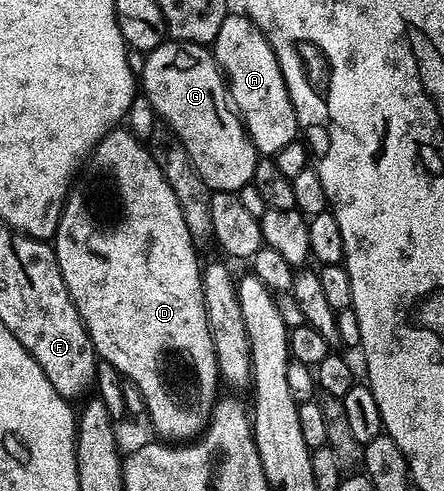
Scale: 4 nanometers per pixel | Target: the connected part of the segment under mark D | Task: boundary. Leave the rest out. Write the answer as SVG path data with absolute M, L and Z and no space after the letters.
M115 129L108 132L94 148L85 167L81 172L81 175L83 174L82 180L80 180L80 175L80 178L73 184L72 190L66 196L62 215L58 218L58 229L55 231L52 240L65 294L68 296L69 302L73 303L78 311L78 316L82 318L83 325L86 326L86 332L90 335L90 340L94 346L95 356L101 362L112 364L119 375L136 384L140 389L140 393L146 402L148 420L150 419L151 425L163 435L159 436L166 441L193 440L205 432L210 422L216 396L219 394L217 391L218 383L220 384L220 372L214 352L212 333L206 316L206 302L202 292L202 271L200 270L200 263L198 267L198 255L194 252L197 251L196 244L188 233L188 225L184 225L184 213L180 213L176 193L172 193L172 185L168 185L164 173L150 156L149 150L129 130Z

